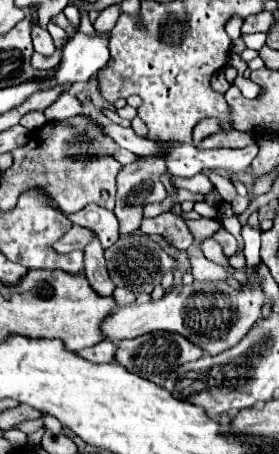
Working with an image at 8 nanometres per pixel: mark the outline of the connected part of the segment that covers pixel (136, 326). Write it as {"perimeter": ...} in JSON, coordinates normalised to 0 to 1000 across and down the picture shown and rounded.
{"perimeter":[[[921,599],[892,608],[892,630],[871,630],[871,639],[842,639],[814,630],[806,617],[785,621],[692,621],[692,630],[642,630],[606,639],[570,665],[527,665],[527,670],[484,670],[484,674],[434,674],[412,687],[398,687],[362,709],[362,731],[376,749],[441,749],[441,744],[491,744],[527,731],[599,727],[599,731],[642,731],[685,753],[699,753],[713,767],[728,767],[742,780],[785,780],[799,771],[821,771],[900,727],[900,718],[928,705],[935,674],[943,674],[943,648],[928,634]]]}

